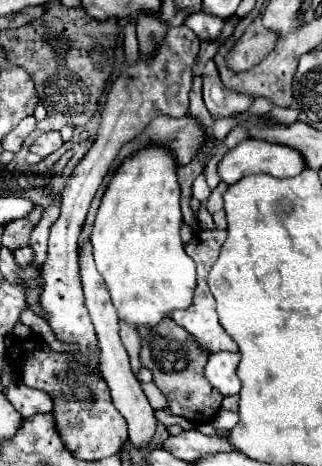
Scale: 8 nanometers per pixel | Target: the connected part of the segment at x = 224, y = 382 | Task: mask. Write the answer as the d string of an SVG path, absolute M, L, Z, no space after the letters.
M217 352L209 356L205 376L223 396L233 396L233 394L239 394L241 390L241 382L237 378L239 360L241 356L233 352Z

